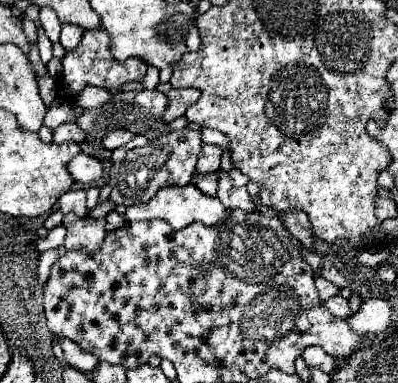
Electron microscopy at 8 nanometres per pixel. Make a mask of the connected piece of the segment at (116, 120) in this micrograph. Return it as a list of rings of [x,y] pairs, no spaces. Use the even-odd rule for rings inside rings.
[[[139,90],[139,92],[117,92],[111,96],[111,100],[99,108],[87,108],[77,116],[77,126],[87,134],[85,142],[95,150],[103,150],[103,136],[107,132],[113,132],[117,128],[131,130],[135,134],[145,134],[149,140],[159,138],[161,134],[167,134],[163,130],[169,130],[163,122],[163,110],[167,106],[167,96],[159,90]],[[161,130],[161,132],[157,132]]]

